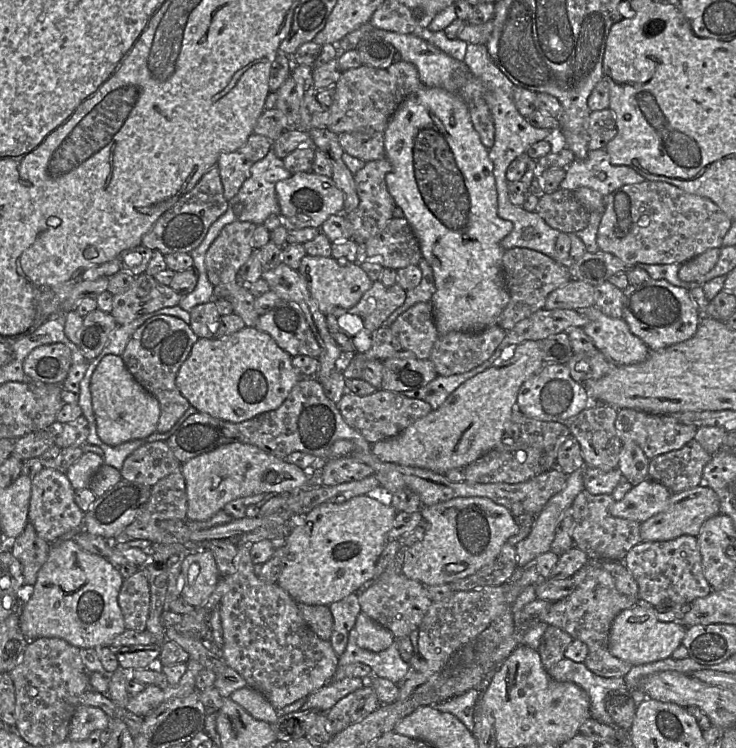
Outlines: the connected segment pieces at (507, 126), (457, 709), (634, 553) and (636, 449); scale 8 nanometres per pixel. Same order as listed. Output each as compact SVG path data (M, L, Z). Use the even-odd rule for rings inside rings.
M468 44L463 63L481 80L484 87L484 99L493 116L495 137L493 146L488 150L488 155L494 167L493 173L496 181L497 200L501 192L501 206L503 204L504 187L508 187L506 172L509 165L521 154L526 153L530 146L538 141L548 140L552 144L553 131L532 126L527 118L519 113L513 99L515 85L491 59L486 45Z
M499 666L493 668L487 673L477 689L470 689L469 691L445 702L437 703L434 707L441 712L453 714L469 731L473 732L475 705L480 698L480 694L489 686L498 667Z
M682 535L668 541L641 541L626 555L624 564L639 587L639 600L657 606L692 603L708 596L712 588L702 570L698 539Z
M632 440L622 442L618 468L633 486L649 477L649 461L636 442Z

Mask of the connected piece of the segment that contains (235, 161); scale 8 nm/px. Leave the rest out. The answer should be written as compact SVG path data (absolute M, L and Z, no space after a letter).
M252 133L247 142L231 153L221 154L217 161L224 197L231 200L251 175L252 165L263 159L272 148L266 136Z

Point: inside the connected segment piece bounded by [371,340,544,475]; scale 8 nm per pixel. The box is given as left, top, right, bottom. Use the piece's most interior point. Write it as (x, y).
(471, 422)

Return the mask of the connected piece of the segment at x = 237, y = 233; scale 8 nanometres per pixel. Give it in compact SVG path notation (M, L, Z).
M236 220L223 227L205 255L210 283L215 287L238 273L253 252L252 237L256 225Z

